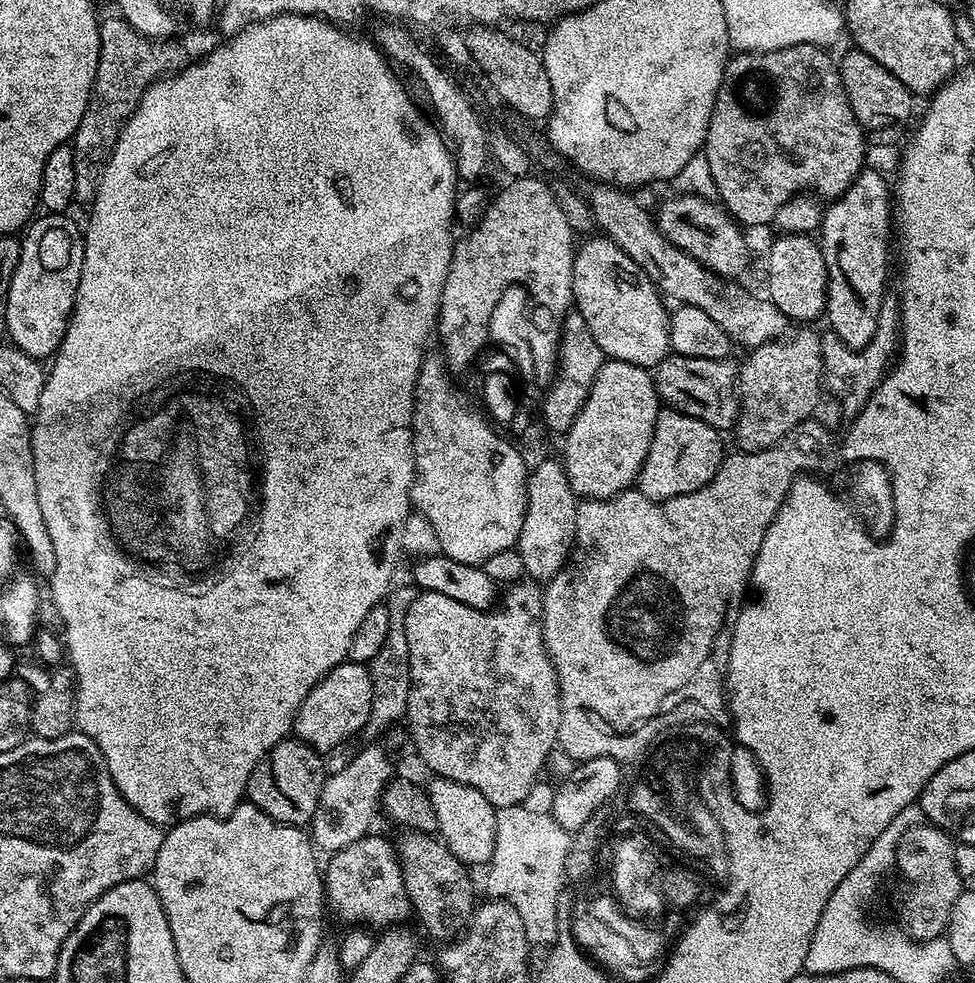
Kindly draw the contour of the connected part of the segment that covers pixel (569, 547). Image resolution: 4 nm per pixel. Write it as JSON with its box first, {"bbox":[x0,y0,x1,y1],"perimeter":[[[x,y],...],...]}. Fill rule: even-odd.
{"bbox":[516,459,578,582],"perimeter":[[[559,459],[544,460],[528,474],[528,501],[522,522],[522,534],[516,549],[522,554],[522,566],[529,577],[547,582],[568,563],[576,543],[576,506],[578,497]]]}

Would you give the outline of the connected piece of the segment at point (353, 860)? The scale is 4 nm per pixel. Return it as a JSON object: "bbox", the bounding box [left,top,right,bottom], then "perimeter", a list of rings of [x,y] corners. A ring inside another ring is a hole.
{"bbox":[323,834,413,930],"perimeter":[[[369,834],[358,842],[343,848],[341,852],[331,853],[332,860],[323,869],[324,895],[327,907],[340,920],[345,920],[348,926],[371,926],[376,930],[384,930],[389,926],[400,926],[405,923],[407,916],[413,915],[412,903],[406,894],[406,886],[402,876],[400,857],[396,854],[396,845],[384,836]]]}

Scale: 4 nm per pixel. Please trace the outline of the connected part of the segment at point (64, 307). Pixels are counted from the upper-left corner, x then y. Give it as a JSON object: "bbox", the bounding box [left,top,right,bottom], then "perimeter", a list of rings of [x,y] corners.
{"bbox":[4,214,84,362],"perimeter":[[[44,214],[31,221],[30,227],[22,236],[18,270],[14,270],[14,278],[6,293],[8,301],[4,304],[4,324],[8,327],[7,339],[41,362],[55,356],[60,348],[68,329],[68,320],[72,316],[72,307],[76,301],[76,291],[80,285],[84,265],[82,228],[70,217],[68,214]]]}

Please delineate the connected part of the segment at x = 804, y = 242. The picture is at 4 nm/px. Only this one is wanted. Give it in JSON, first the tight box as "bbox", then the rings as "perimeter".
{"bbox":[766,234,828,322],"perimeter":[[[780,234],[775,237],[777,240],[768,248],[768,292],[766,291],[767,299],[772,301],[774,306],[778,306],[778,310],[782,310],[782,314],[789,322],[796,320],[816,320],[825,315],[828,306],[828,271],[826,270],[826,262],[824,255],[820,249],[819,243],[811,235],[808,234]]]}

